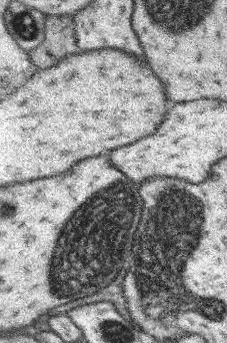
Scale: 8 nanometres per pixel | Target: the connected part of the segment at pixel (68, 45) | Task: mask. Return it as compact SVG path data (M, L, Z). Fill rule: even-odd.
M47 16L45 44L41 44L31 56L37 66L49 68L55 66L61 58L83 52L76 38L74 16Z

